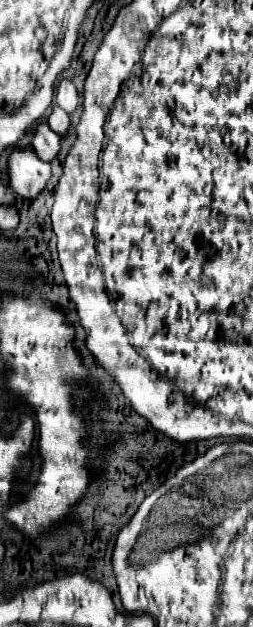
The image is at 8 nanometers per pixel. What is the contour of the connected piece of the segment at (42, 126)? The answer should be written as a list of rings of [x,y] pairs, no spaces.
[[[43,121],[35,129],[35,137],[33,137],[31,145],[41,161],[53,161],[53,159],[57,159],[59,149],[61,149],[61,135],[51,131],[49,125]]]

